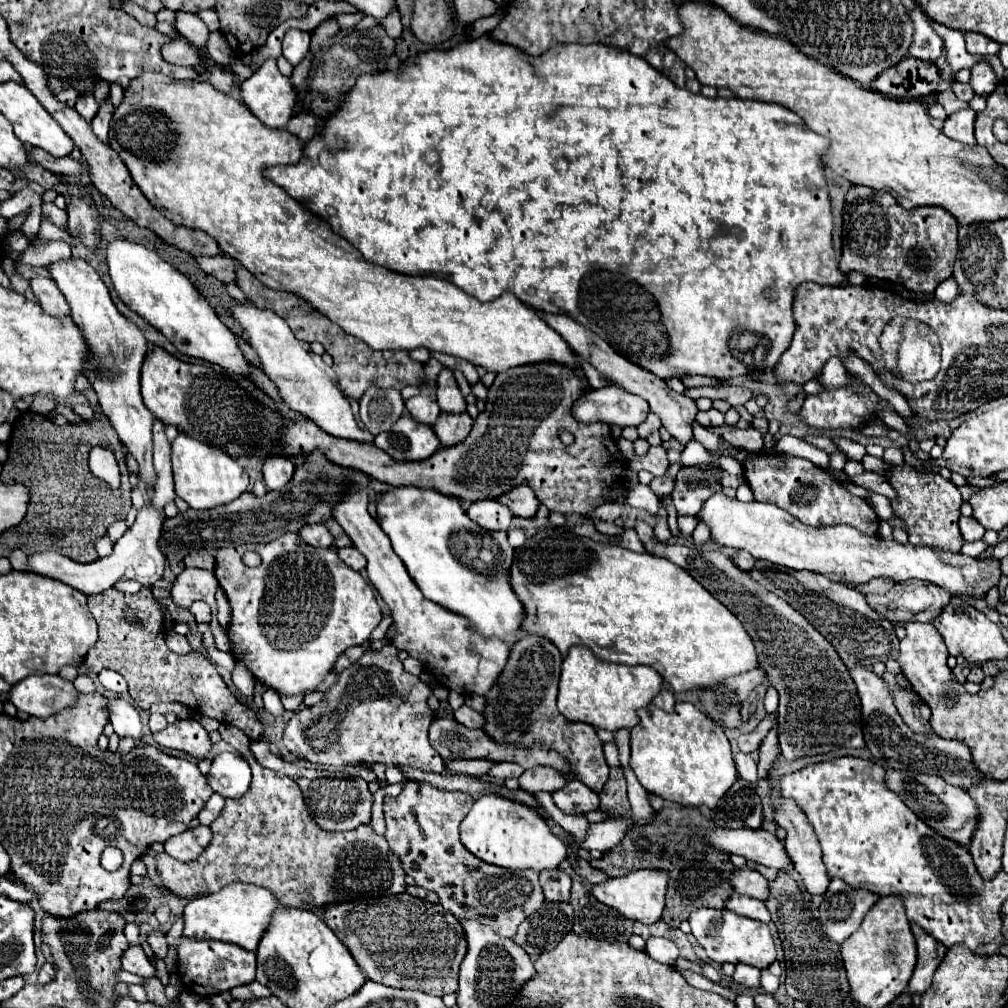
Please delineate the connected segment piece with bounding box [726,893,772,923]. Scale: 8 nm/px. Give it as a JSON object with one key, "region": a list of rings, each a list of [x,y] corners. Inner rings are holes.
{"region":[[[734,893],[734,895],[726,901],[726,909],[734,911],[734,913],[738,913],[738,915],[750,917],[750,919],[758,919],[758,921],[762,921],[762,923],[770,923],[770,921],[772,921],[770,911],[766,909],[764,901],[758,901],[758,899],[746,897],[746,895]]]}

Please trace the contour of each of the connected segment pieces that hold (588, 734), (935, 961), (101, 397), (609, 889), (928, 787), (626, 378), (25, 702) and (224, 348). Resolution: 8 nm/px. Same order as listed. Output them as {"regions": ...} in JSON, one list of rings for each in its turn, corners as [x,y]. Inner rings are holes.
{"regions":[[[[536,635],[520,637],[510,651],[502,675],[486,695],[488,707],[484,709],[484,717],[486,717],[484,731],[496,741],[522,743],[522,745],[526,743],[532,745],[542,741],[546,747],[556,749],[568,759],[572,767],[572,775],[564,773],[566,779],[572,777],[580,779],[592,791],[600,793],[610,771],[610,767],[604,761],[602,741],[596,737],[592,725],[568,721],[566,717],[560,715],[556,707],[560,665],[562,665],[562,655],[550,639],[536,637]]],[[[912,925],[912,933],[916,939],[916,947],[918,947],[918,963],[916,963],[916,969],[914,969],[912,979],[908,983],[908,991],[912,995],[914,993],[922,995],[930,987],[934,971],[938,969],[940,961],[944,959],[946,947],[916,925]]],[[[70,257],[66,261],[56,261],[46,265],[50,271],[50,277],[66,297],[72,319],[78,323],[90,353],[92,363],[96,363],[96,369],[102,371],[102,377],[96,377],[94,373],[88,377],[100,407],[104,415],[110,419],[112,427],[116,429],[120,441],[128,447],[128,453],[132,453],[140,467],[140,477],[146,481],[146,487],[154,483],[154,467],[152,467],[152,423],[154,415],[146,409],[140,395],[140,367],[144,363],[144,357],[148,353],[148,343],[142,335],[142,331],[128,321],[112,303],[110,291],[100,279],[100,275],[90,267],[86,259]]],[[[642,869],[642,871],[634,871],[626,877],[616,877],[616,879],[608,879],[606,883],[594,885],[592,895],[600,903],[604,903],[604,905],[616,909],[618,913],[622,913],[624,917],[628,917],[632,921],[640,921],[644,925],[652,925],[662,917],[662,911],[664,911],[666,879],[668,879],[668,875],[664,871]]],[[[888,769],[886,787],[900,795],[900,799],[922,819],[926,821],[932,829],[942,833],[948,839],[954,839],[960,845],[968,845],[972,831],[974,831],[974,819],[976,819],[976,805],[970,799],[970,795],[954,785],[948,785],[942,777],[938,775],[922,775],[922,773],[912,773],[912,771],[896,771]]],[[[538,311],[538,315],[540,315],[554,331],[558,331],[558,333],[564,337],[564,341],[572,347],[572,351],[574,351],[576,355],[580,355],[580,357],[582,357],[586,363],[590,363],[606,381],[610,381],[610,385],[624,387],[626,391],[644,397],[644,399],[650,403],[650,411],[656,413],[656,415],[662,419],[662,425],[666,427],[666,431],[668,431],[672,437],[676,437],[682,445],[686,445],[686,443],[694,437],[694,435],[692,435],[692,421],[694,421],[694,417],[696,417],[696,413],[698,413],[694,399],[690,399],[690,397],[686,397],[686,395],[682,395],[682,393],[672,391],[672,389],[666,385],[666,381],[654,377],[654,375],[648,373],[646,369],[642,371],[642,367],[638,367],[638,365],[630,363],[628,359],[624,359],[624,357],[618,355],[600,335],[594,335],[594,331],[582,327],[580,323],[574,323],[574,319],[570,319],[568,315],[550,315],[550,313],[546,313],[546,311]]],[[[30,675],[10,689],[8,701],[18,711],[46,719],[64,707],[70,707],[78,691],[60,675]]],[[[108,239],[108,273],[118,297],[150,325],[162,331],[180,353],[222,365],[228,373],[247,378],[249,362],[238,349],[234,333],[218,319],[208,301],[196,291],[186,275],[166,263],[156,251],[128,239]]]]}

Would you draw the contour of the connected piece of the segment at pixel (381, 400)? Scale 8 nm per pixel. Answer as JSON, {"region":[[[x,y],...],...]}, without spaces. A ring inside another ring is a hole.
{"region":[[[368,389],[360,399],[360,419],[372,435],[390,431],[402,417],[404,399],[396,389]]]}

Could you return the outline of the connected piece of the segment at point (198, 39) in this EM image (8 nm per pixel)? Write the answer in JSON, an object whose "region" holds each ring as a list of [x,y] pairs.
{"region":[[[178,11],[176,13],[176,23],[174,27],[178,29],[178,33],[182,37],[186,37],[190,43],[194,43],[198,49],[206,49],[206,43],[208,43],[208,27],[198,19],[198,15],[194,13],[184,13],[184,11]]]}

